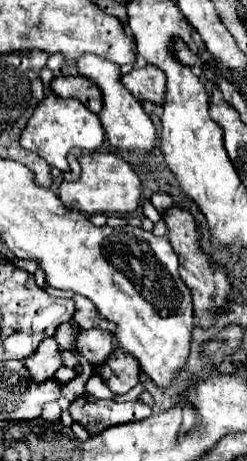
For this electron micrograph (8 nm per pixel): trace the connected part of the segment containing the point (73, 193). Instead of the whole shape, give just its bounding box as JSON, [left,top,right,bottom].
[59,153,141,215]

